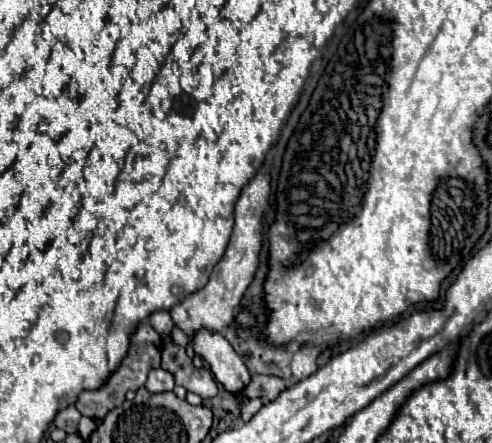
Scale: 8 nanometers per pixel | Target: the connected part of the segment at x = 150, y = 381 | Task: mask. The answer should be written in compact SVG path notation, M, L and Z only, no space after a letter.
M155 368L149 372L147 376L147 382L145 382L145 388L149 392L167 392L167 390L173 390L173 376L163 370L163 368Z

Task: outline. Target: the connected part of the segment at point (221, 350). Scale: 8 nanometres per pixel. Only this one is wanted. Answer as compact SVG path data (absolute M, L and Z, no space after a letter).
M197 330L197 334L191 336L189 344L195 354L209 362L211 372L227 392L239 394L251 380L251 374L243 364L241 356L233 350L223 334L213 330Z

